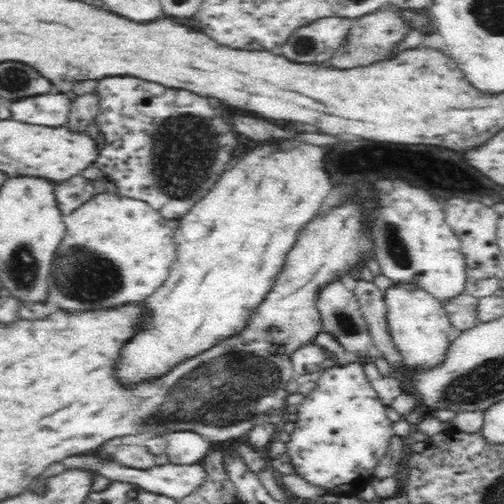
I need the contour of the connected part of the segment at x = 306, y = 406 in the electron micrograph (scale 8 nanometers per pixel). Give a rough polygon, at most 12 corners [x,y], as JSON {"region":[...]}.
{"region":[[364,362],[320,372],[286,443],[297,474],[347,494],[395,436]]}

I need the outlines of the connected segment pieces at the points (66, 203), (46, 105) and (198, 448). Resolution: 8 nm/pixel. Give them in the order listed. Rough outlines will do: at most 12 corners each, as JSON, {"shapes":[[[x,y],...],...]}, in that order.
{"shapes":[[[72,177],[55,195],[68,216],[96,194],[90,179]],[[63,92],[7,105],[16,122],[68,126],[71,101]],[[168,433],[174,464],[200,464],[213,448],[196,433]]]}

